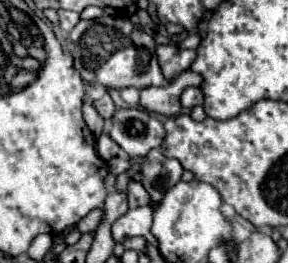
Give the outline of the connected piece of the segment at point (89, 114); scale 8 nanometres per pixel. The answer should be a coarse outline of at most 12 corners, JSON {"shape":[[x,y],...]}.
{"shape":[[90,97],[84,99],[84,121],[98,137],[104,119],[92,107]]}

